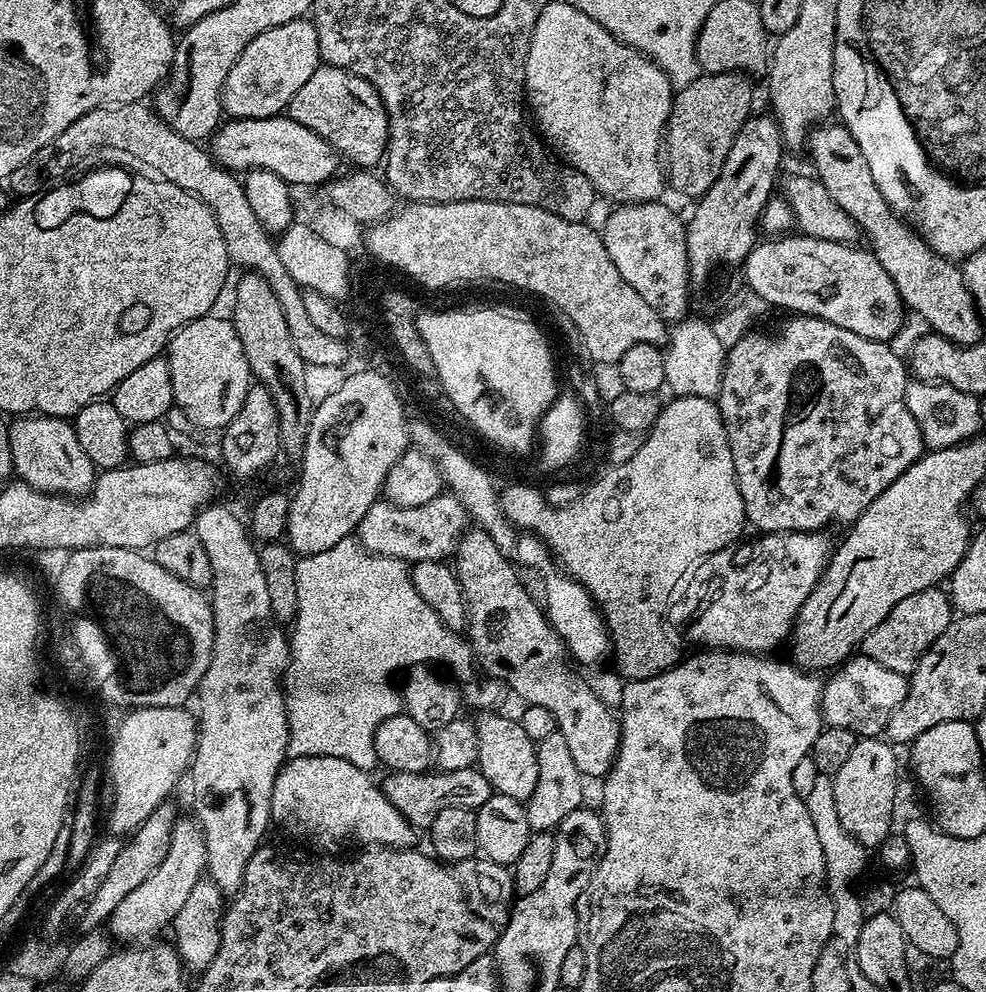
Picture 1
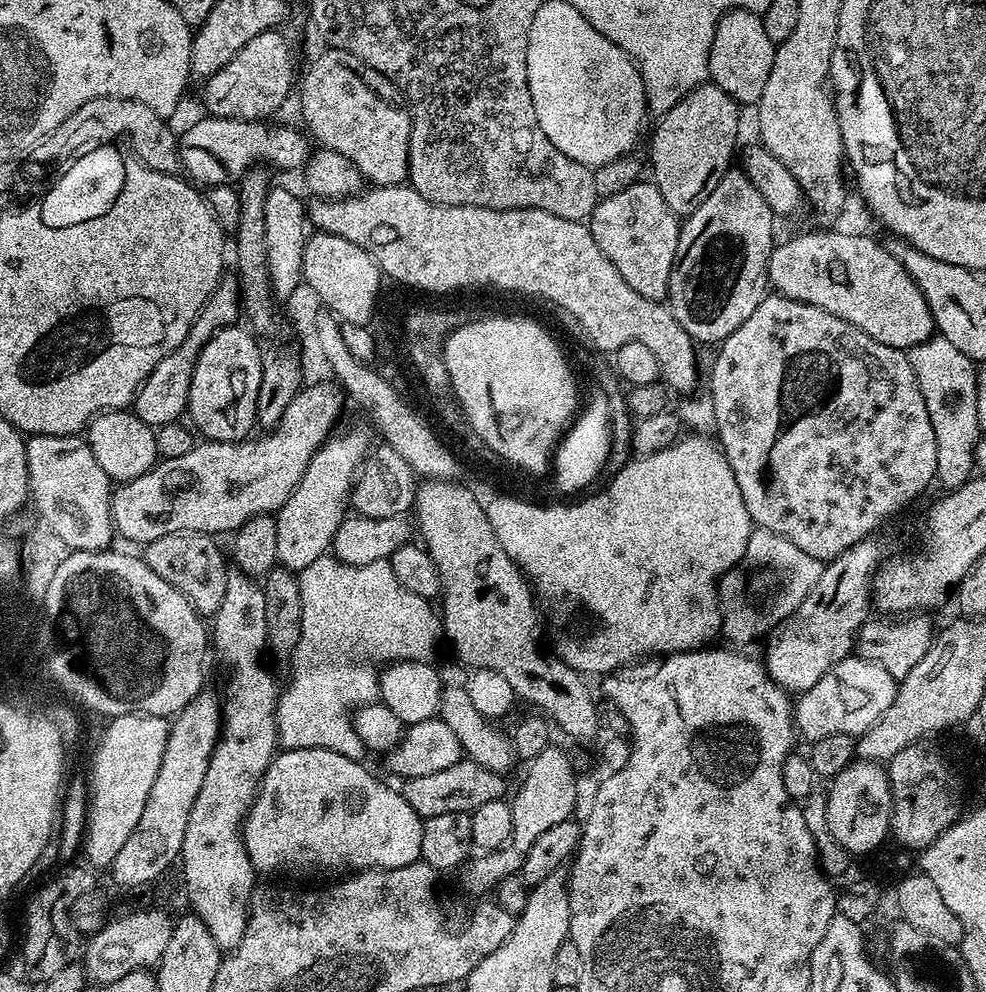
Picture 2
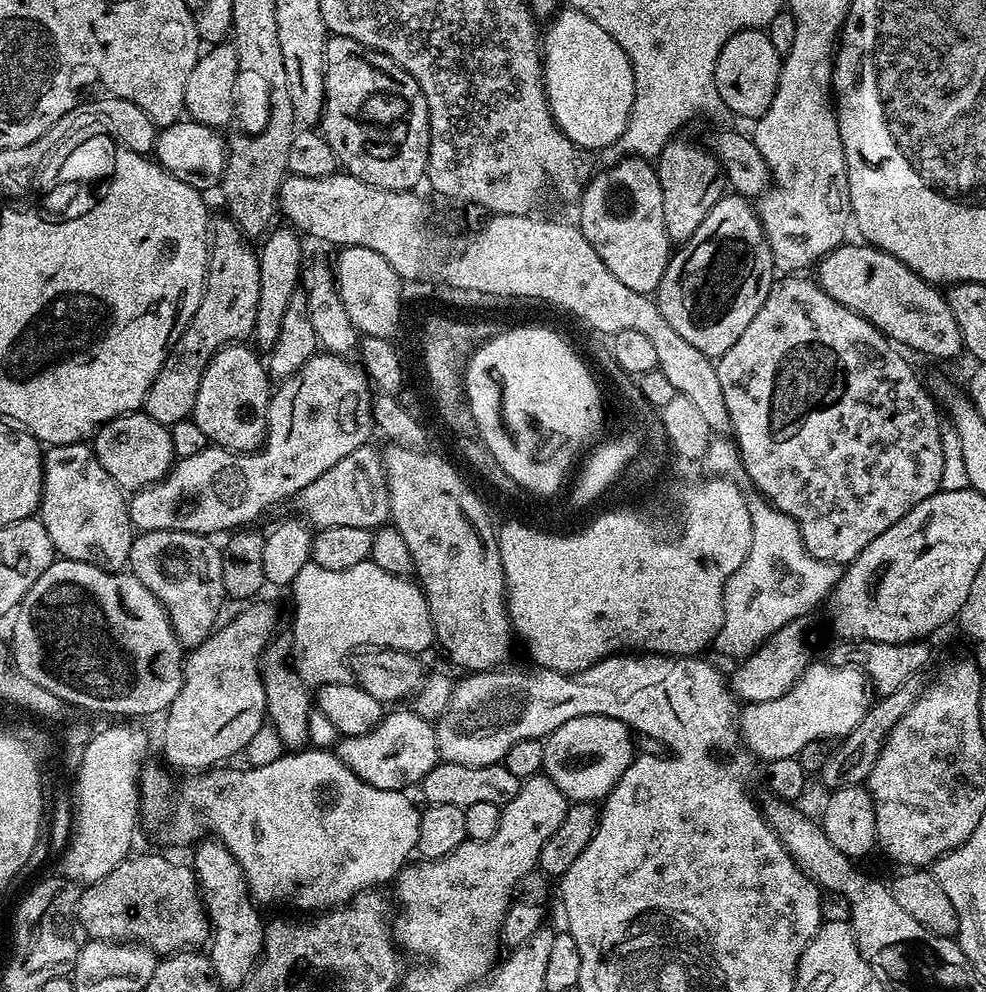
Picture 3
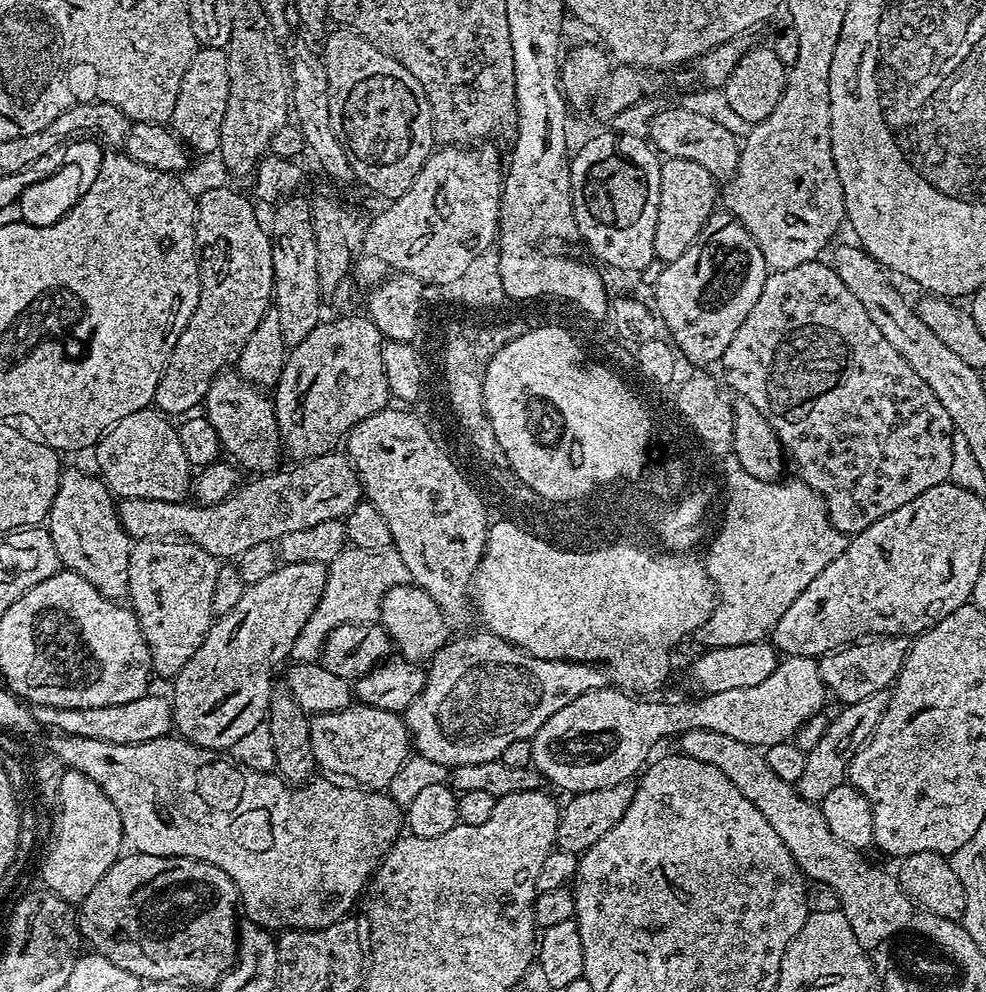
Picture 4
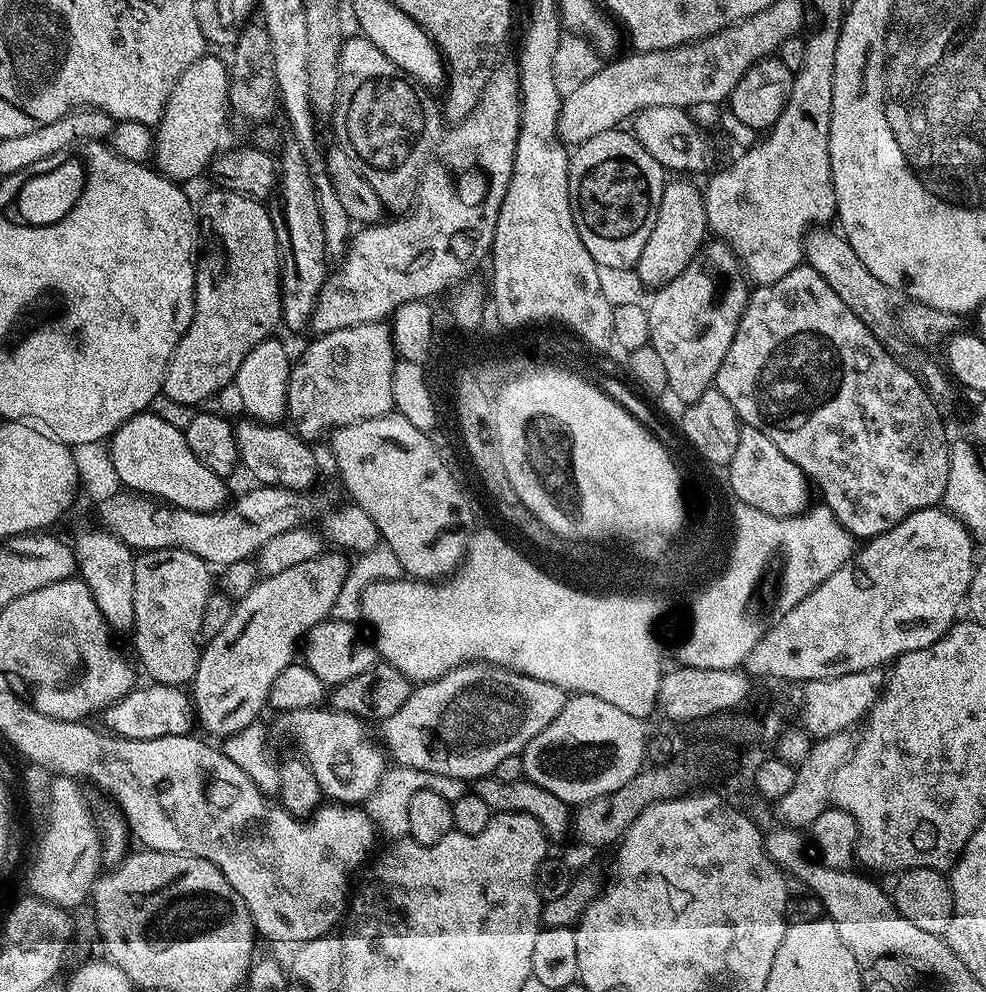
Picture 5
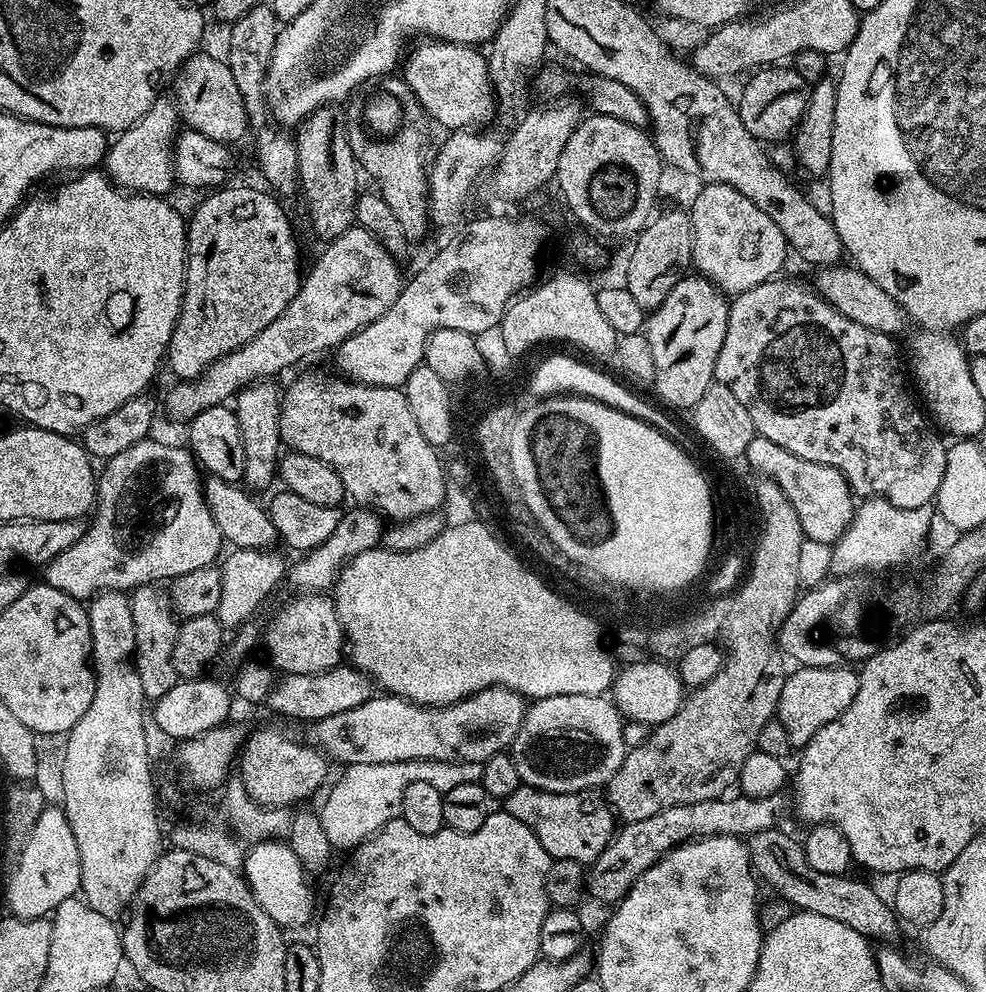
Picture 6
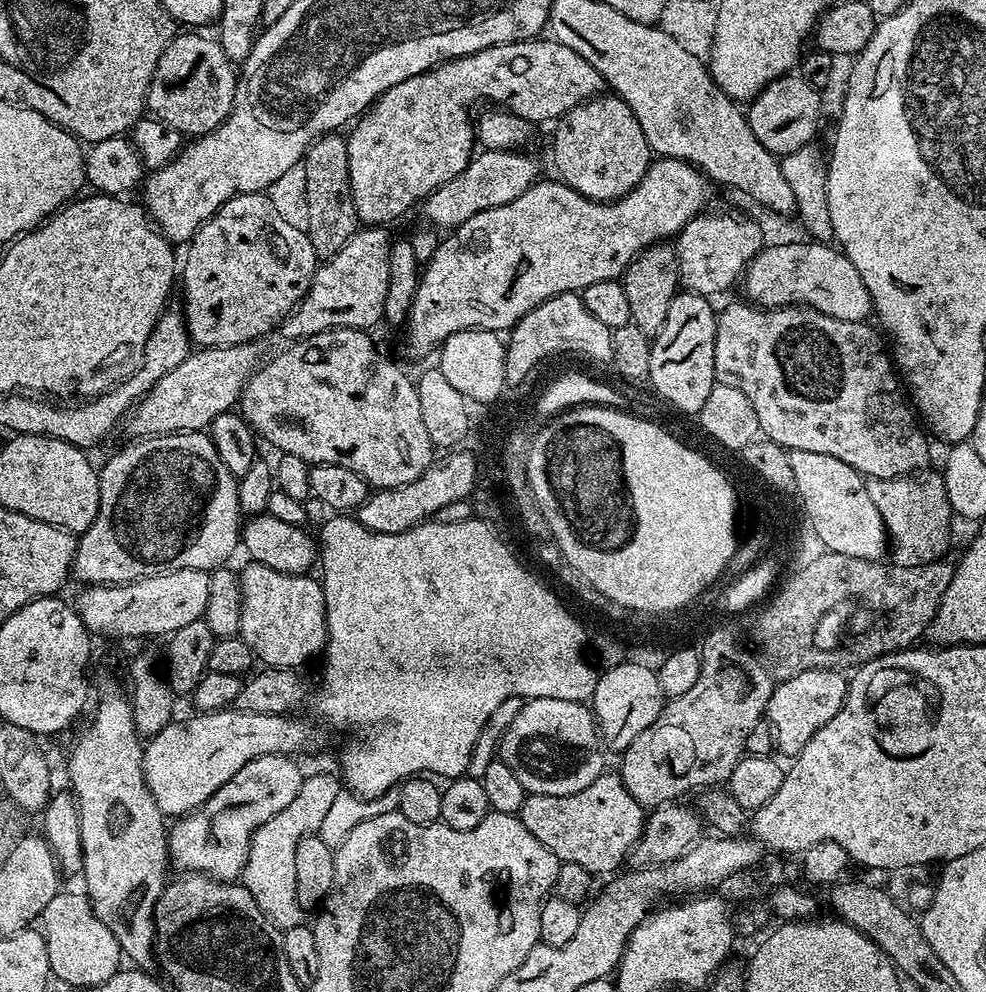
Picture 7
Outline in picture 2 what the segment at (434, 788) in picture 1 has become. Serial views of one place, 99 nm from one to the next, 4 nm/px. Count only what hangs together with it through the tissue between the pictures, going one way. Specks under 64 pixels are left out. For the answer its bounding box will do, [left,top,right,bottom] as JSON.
[402,758,505,818]

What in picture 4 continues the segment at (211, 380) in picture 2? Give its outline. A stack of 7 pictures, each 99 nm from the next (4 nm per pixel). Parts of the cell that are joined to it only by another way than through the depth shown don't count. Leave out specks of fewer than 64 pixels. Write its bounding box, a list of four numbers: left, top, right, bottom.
[203,370,282,474]

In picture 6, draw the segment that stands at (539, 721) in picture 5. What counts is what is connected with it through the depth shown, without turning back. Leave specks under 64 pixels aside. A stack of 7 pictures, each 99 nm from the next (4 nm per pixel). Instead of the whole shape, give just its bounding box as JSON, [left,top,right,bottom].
[307,686,525,766]

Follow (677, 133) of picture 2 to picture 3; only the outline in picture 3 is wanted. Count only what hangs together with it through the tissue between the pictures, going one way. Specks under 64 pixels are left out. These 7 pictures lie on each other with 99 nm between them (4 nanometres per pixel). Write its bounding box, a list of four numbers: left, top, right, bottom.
[654,138,722,246]

